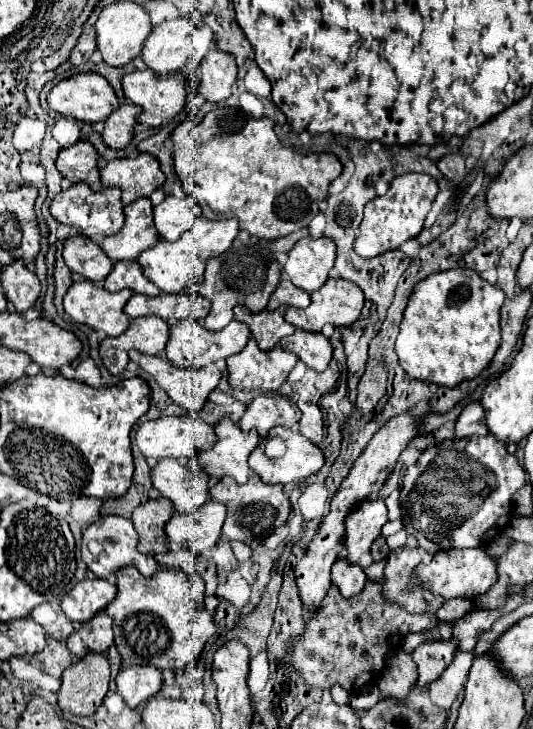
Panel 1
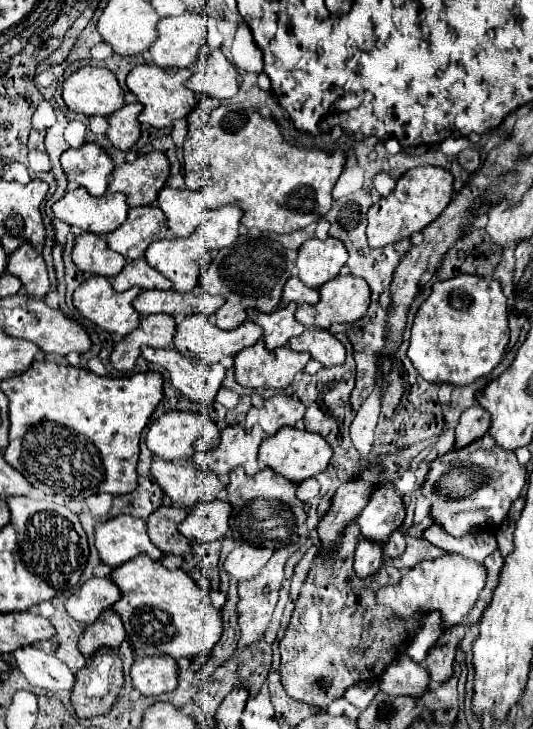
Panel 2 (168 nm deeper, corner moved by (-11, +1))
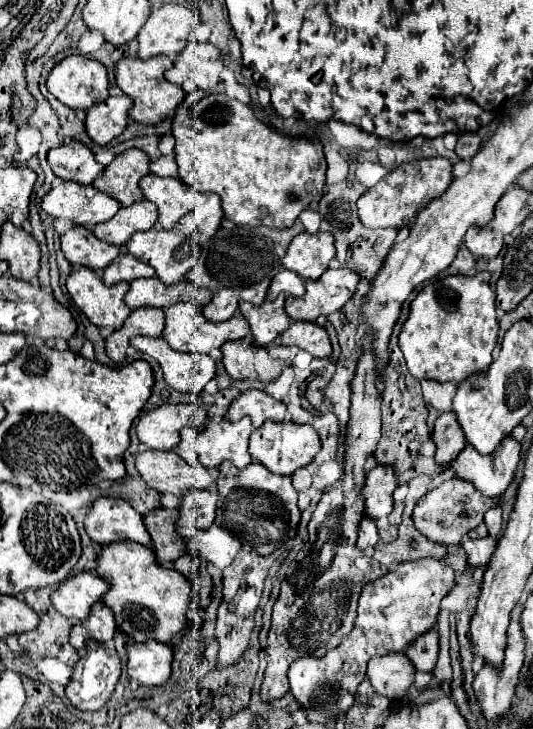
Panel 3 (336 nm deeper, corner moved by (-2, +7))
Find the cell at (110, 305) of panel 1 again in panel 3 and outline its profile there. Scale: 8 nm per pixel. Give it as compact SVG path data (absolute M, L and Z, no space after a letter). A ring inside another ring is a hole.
M78 268L68 276L66 288L76 306L96 326L118 330L130 314L130 308L122 300L128 292L128 282L106 286L94 270Z

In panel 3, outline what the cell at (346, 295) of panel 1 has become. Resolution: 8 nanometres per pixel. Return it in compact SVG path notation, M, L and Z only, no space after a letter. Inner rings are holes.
M348 268L326 270L318 280L306 280L306 294L302 298L286 298L286 314L292 320L314 322L318 316L328 316L340 310L354 294L358 274Z

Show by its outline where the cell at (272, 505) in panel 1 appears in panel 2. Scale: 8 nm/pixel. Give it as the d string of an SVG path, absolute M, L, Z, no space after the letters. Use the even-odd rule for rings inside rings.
M235 468L229 474L229 484L225 486L227 500L233 506L231 514L231 532L239 542L253 546L267 544L289 544L297 536L297 528L305 522L303 502L295 496L297 484L279 476L271 468L263 468L255 476L247 476L243 468Z

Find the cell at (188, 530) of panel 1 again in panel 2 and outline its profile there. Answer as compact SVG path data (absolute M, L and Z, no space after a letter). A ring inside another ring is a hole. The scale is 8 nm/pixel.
M211 500L199 504L179 524L179 532L194 543L209 543L221 540L229 530L231 504L223 500Z

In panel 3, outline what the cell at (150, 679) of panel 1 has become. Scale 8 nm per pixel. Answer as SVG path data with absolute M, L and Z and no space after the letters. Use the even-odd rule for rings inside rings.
M146 640L128 648L128 676L144 686L160 686L172 674L174 650L168 644Z

